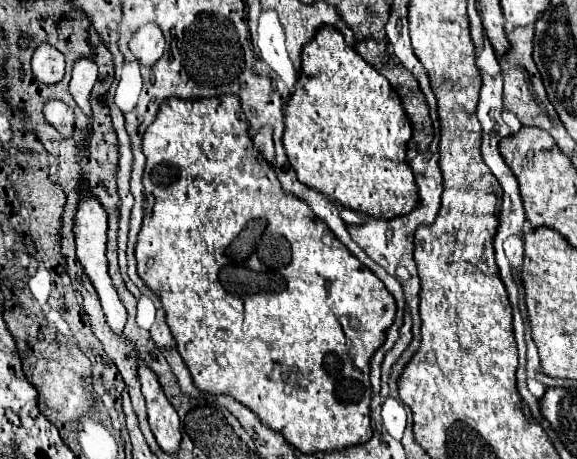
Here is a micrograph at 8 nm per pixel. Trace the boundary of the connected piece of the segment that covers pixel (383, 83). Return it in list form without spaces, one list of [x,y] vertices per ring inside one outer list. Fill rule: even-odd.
[[[321,26],[301,48],[301,70],[283,112],[283,146],[303,184],[375,218],[393,218],[415,208],[415,178],[405,160],[411,122],[387,78],[349,48],[333,26]]]

